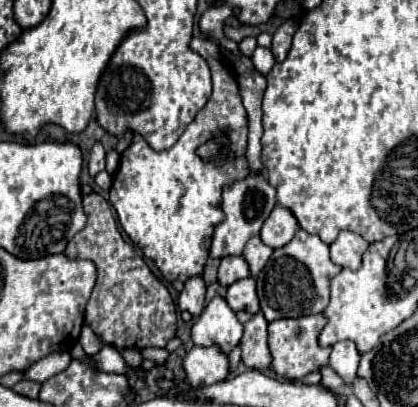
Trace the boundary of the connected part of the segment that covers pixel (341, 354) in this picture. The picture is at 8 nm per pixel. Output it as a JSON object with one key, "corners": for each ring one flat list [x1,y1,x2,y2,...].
{"corners":[[336,342,330,354,330,366,344,378,346,384,352,384,360,364,360,354,354,342]]}

